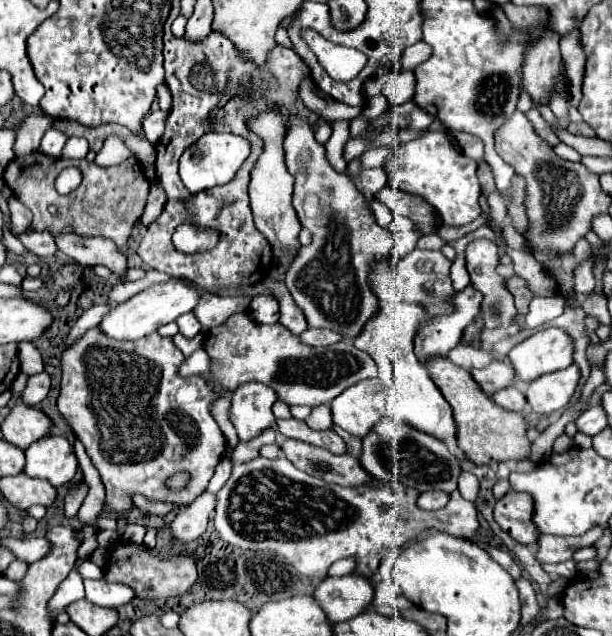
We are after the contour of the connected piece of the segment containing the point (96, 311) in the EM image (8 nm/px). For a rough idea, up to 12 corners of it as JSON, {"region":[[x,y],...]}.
{"region":[[112,304],[88,308],[66,340],[66,346],[88,328],[98,326]]}

